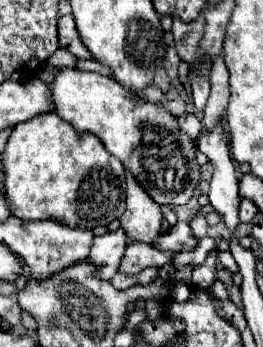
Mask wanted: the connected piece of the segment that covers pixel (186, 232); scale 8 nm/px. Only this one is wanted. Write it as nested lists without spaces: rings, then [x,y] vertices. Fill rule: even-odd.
[[[178,221],[174,225],[174,229],[160,235],[152,243],[152,247],[158,249],[158,251],[174,251],[174,253],[178,253],[178,251],[190,251],[196,243],[198,243],[198,237],[194,237],[190,225],[186,221]]]

